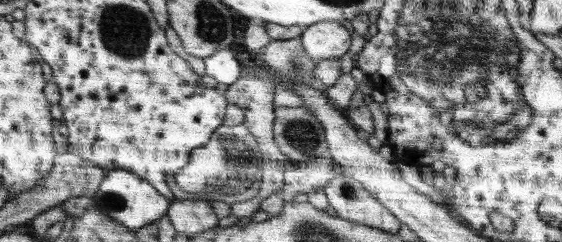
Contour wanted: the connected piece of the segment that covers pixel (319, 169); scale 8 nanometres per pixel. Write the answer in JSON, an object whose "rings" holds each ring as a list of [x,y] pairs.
{"rings":[[[329,154],[327,157],[309,160],[301,165],[291,165],[284,171],[285,184],[283,184],[280,194],[285,202],[293,201],[298,193],[309,193],[322,188],[341,173],[340,167]]]}

